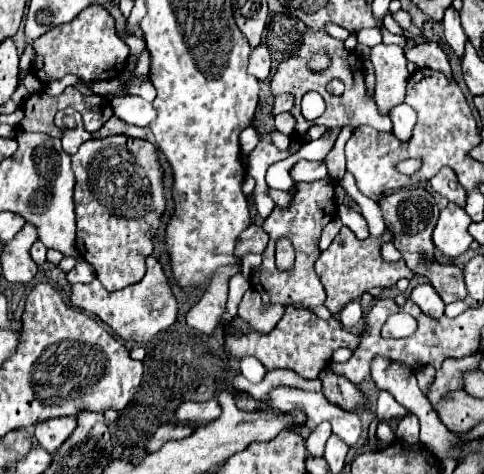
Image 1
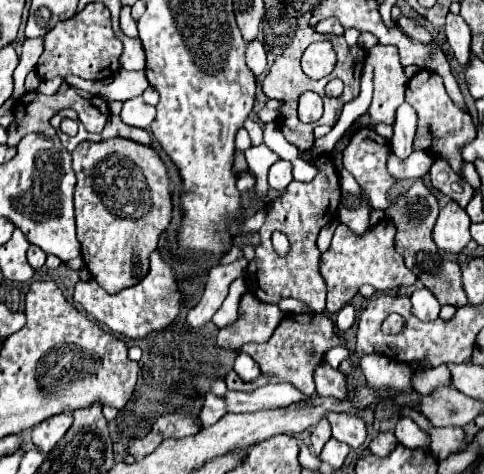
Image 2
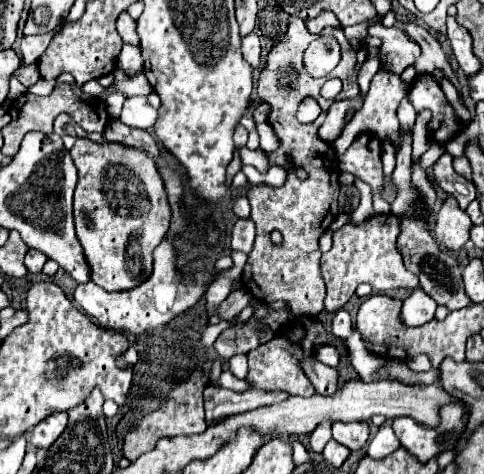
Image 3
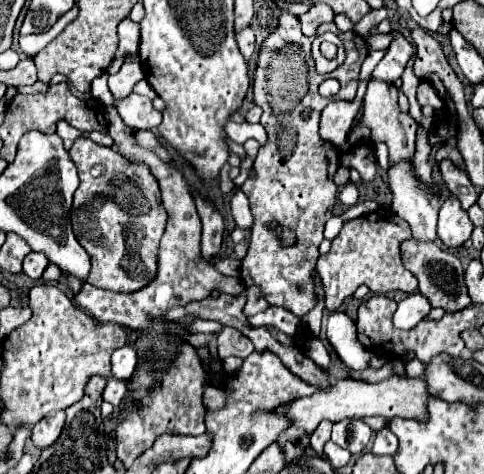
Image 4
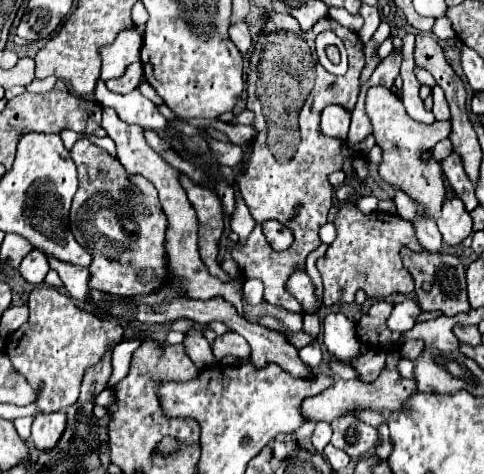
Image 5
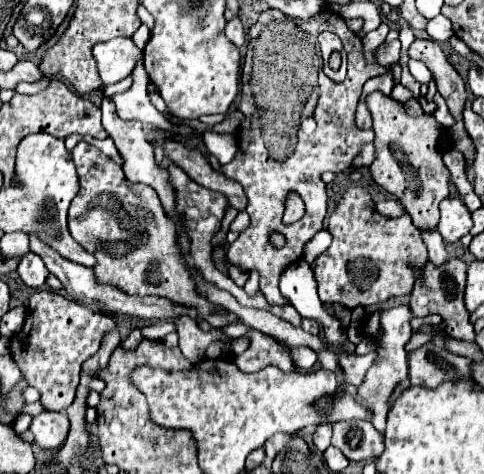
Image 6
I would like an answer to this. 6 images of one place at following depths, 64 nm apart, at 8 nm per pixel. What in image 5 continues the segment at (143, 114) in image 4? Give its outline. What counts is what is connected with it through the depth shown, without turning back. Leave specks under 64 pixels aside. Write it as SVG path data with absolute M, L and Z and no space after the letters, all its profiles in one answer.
M99 79L94 96L98 104L102 107L114 108L118 116L128 124L138 124L146 130L164 130L168 124L166 118L158 112L156 104L144 98L138 90L122 96L109 91L105 82Z

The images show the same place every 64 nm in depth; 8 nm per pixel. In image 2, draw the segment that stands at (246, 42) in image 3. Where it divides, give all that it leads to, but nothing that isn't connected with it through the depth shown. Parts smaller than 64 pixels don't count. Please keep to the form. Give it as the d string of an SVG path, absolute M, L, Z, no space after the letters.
M254 40L252 44L248 44L248 48L246 48L246 64L254 72L254 76L260 76L260 74L266 72L268 58L266 58L264 44L260 40Z

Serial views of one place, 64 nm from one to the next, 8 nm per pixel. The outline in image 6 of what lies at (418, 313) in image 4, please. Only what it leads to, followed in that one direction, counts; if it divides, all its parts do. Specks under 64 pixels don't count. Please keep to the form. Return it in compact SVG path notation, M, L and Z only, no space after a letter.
M394 306L394 308L382 312L382 328L384 328L384 334L377 342L376 364L368 370L368 376L366 376L364 384L358 388L358 398L372 408L372 412L374 412L372 424L382 434L386 430L386 414L388 414L388 400L390 400L392 388L400 380L408 380L408 354L406 354L404 346L406 346L406 342L412 336L412 326L410 326L410 318L412 316L414 314L412 314L410 306Z

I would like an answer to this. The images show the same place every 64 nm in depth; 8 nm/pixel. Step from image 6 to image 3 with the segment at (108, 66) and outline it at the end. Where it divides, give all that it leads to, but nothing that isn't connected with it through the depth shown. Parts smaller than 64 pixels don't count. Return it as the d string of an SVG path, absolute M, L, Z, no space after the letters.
M122 12L118 16L118 34L122 36L124 42L134 46L139 45L139 37L136 34L136 22L130 18L128 12Z

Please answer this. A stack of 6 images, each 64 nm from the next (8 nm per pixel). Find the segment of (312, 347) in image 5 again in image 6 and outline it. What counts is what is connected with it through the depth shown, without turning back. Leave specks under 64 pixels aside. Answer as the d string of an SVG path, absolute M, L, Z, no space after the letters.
M290 348L290 352L300 370L312 370L312 366L318 362L318 354L312 348Z

